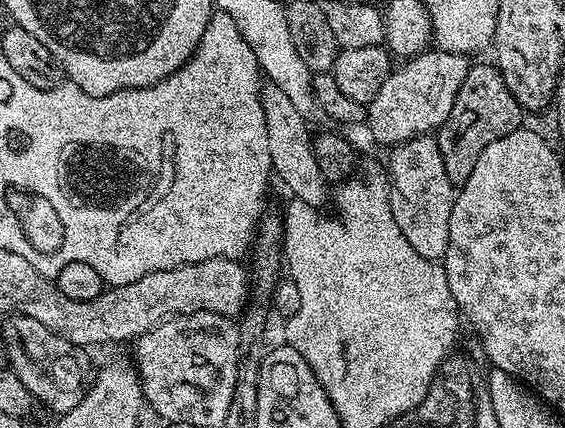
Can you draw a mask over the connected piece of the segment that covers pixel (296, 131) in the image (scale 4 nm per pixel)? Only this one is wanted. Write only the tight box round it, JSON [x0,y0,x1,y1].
[260,82,328,210]

